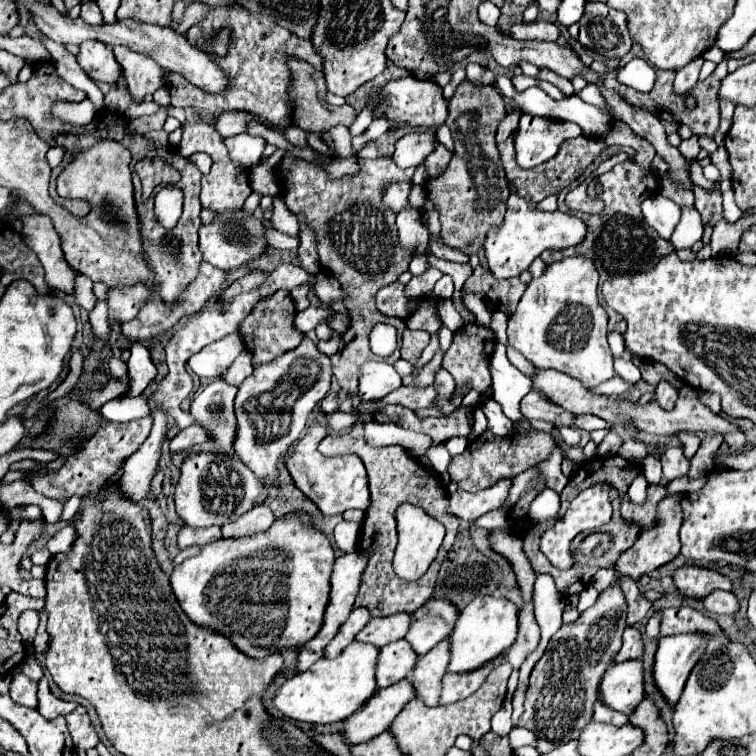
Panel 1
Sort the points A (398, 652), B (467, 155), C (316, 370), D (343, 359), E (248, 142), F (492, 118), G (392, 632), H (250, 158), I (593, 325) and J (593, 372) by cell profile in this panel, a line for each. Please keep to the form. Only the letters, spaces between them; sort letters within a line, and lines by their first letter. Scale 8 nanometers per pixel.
A
B F
C
D
E H
G
I J

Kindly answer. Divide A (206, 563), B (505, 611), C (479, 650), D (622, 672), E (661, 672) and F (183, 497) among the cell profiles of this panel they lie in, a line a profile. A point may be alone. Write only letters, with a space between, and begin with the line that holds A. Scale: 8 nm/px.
A
B C
D
E
F

